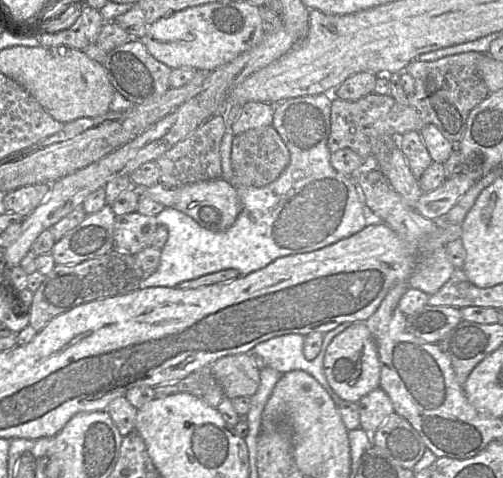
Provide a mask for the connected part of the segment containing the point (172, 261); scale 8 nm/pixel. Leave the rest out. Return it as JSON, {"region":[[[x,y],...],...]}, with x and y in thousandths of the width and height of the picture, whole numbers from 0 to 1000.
{"region":[[[638,195],[632,199],[614,201],[594,201],[584,205],[573,205],[559,213],[545,218],[545,243],[541,253],[541,264],[559,285],[569,308],[577,320],[577,339],[567,356],[555,366],[555,370],[539,381],[537,385],[523,391],[479,391],[467,389],[473,400],[473,408],[479,423],[479,441],[463,467],[463,471],[447,483],[423,485],[406,475],[400,475],[386,458],[368,446],[350,439],[348,435],[328,433],[316,448],[310,450],[310,460],[316,471],[326,471],[334,481],[334,500],[320,521],[320,538],[314,561],[308,569],[300,573],[290,573],[290,577],[280,586],[276,594],[278,605],[294,600],[352,600],[358,592],[372,586],[388,584],[398,577],[433,569],[443,563],[469,563],[479,575],[489,575],[499,569],[511,567],[525,561],[547,542],[571,533],[608,529],[632,523],[646,515],[668,508],[684,498],[696,496],[706,487],[718,483],[726,473],[730,473],[730,437],[718,421],[716,412],[716,391],[706,387],[706,381],[698,370],[680,366],[670,360],[656,341],[658,318],[652,312],[650,297],[656,280],[656,241],[658,241],[658,220],[662,203],[654,195]]]}

